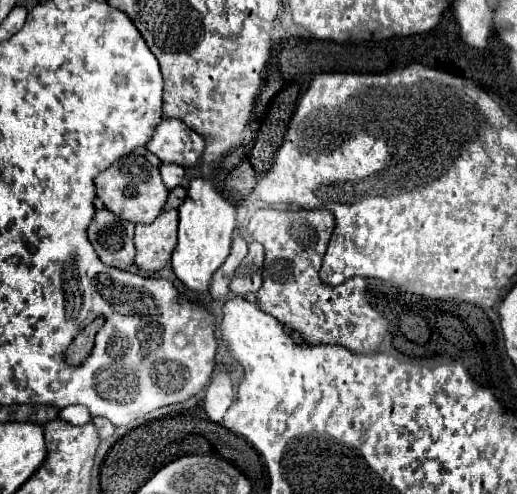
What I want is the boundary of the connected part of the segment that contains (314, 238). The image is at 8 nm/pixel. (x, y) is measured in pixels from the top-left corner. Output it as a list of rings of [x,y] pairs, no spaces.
[[[258,210],[248,232],[266,248],[264,284],[256,294],[258,308],[274,316],[286,328],[300,332],[306,344],[338,344],[358,354],[376,354],[384,334],[388,332],[388,320],[380,316],[366,300],[364,278],[352,278],[338,288],[320,284],[314,278],[298,278],[294,272],[294,260],[300,252],[326,252],[330,234],[334,230],[334,216],[328,210]]]

